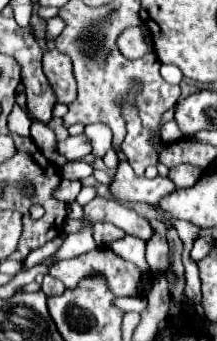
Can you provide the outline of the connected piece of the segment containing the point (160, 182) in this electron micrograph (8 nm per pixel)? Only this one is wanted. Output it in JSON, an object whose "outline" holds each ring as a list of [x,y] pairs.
{"outline":[[[121,161],[109,183],[111,197],[125,203],[159,203],[159,199],[171,191],[175,191],[175,185],[167,177],[137,177],[125,161]]]}

